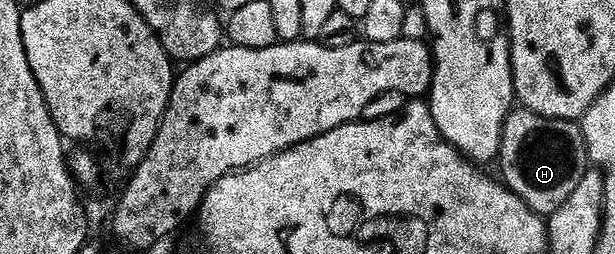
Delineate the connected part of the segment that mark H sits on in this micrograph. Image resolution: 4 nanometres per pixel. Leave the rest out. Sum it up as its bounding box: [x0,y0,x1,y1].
[496,109,588,217]

